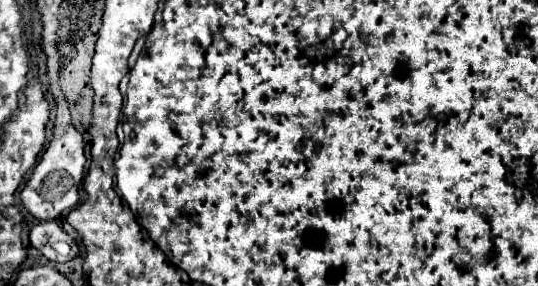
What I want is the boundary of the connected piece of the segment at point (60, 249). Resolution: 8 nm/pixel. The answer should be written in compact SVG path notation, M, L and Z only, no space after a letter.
M55 221L35 225L29 237L31 237L31 245L39 249L49 261L65 263L79 253L75 239L69 233L65 233L63 227Z

